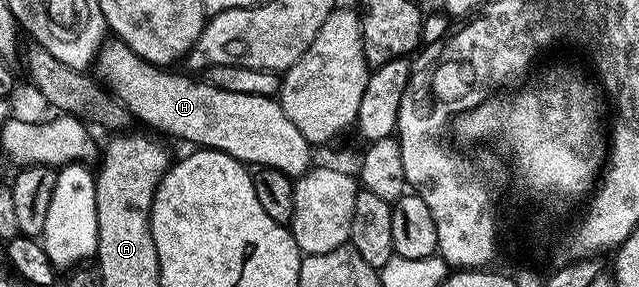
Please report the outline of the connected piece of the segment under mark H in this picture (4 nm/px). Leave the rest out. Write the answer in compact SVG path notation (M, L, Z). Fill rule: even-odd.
M115 38L103 43L96 60L97 78L115 91L110 90L135 120L138 118L174 139L187 139L195 143L195 148L223 151L251 168L275 167L295 181L312 170L312 146L288 119L277 98L228 93L213 87L209 81L197 83L189 79L194 78L189 74L170 74L174 73L145 63L132 53L132 49L128 49L128 45Z

